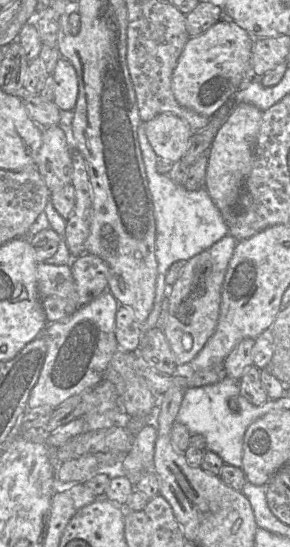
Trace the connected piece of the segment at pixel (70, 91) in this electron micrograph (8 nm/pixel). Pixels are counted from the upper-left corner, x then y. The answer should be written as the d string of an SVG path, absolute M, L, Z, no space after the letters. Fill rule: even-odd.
M59 58L53 71L55 79L54 102L60 110L74 110L78 98L78 77L74 66L65 58Z

